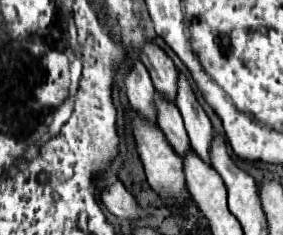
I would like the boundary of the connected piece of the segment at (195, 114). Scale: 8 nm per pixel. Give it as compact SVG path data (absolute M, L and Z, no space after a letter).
M178 72L178 92L176 92L176 106L184 118L184 126L186 132L190 136L190 146L202 156L204 162L208 160L208 148L210 148L210 134L212 134L212 124L210 118L206 116L204 108L200 106L200 102L196 100L196 94L192 90L192 84L188 82L188 78Z

